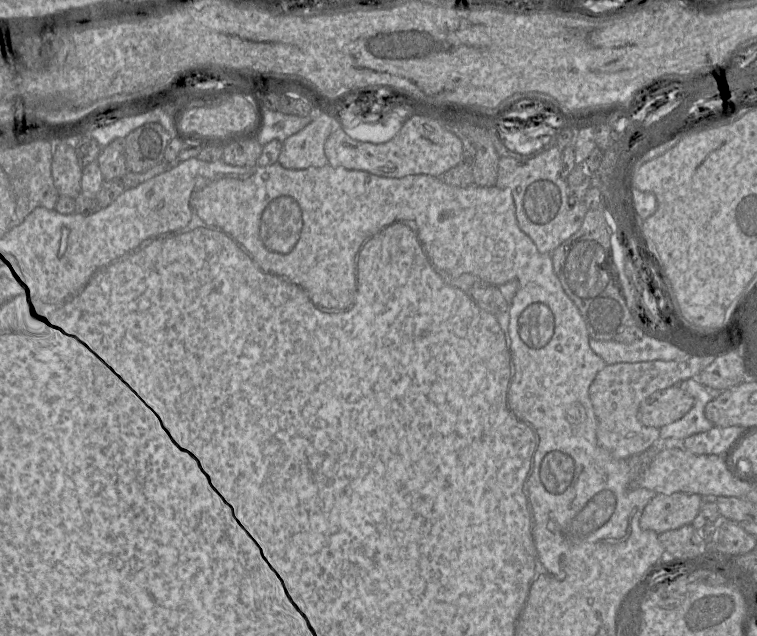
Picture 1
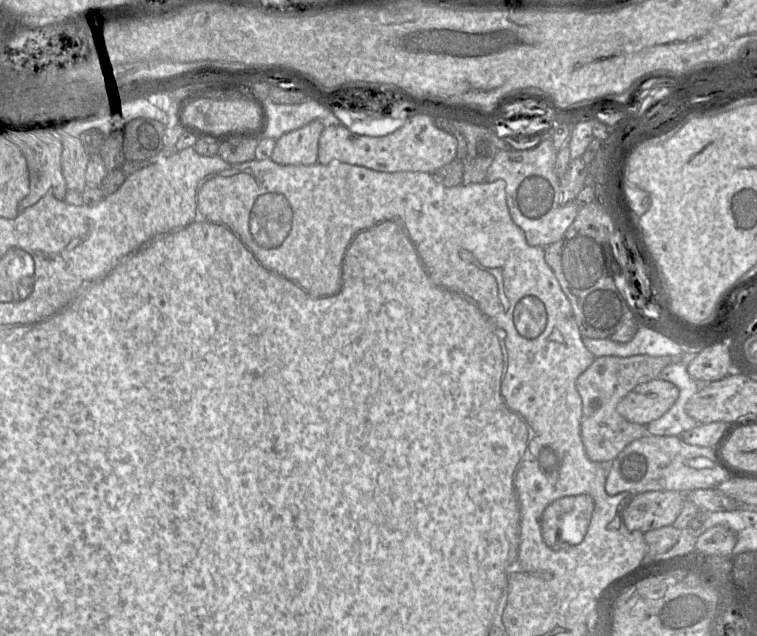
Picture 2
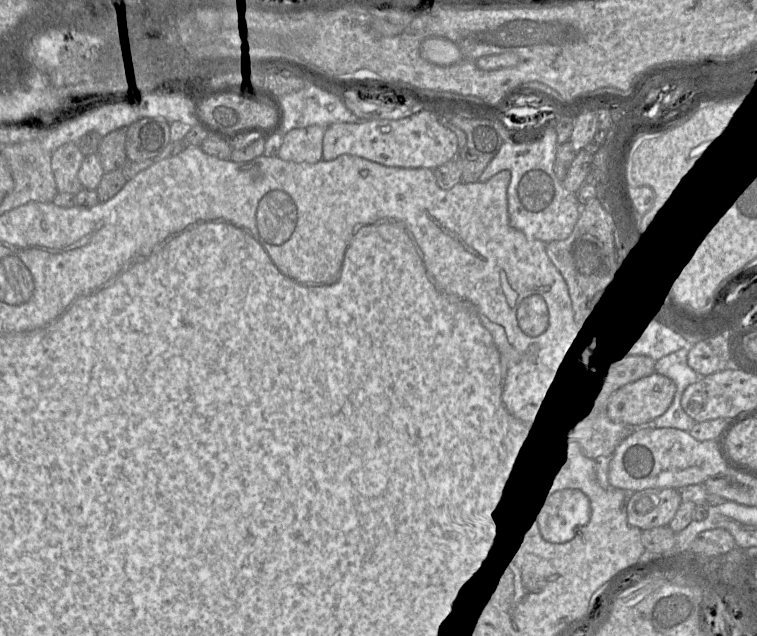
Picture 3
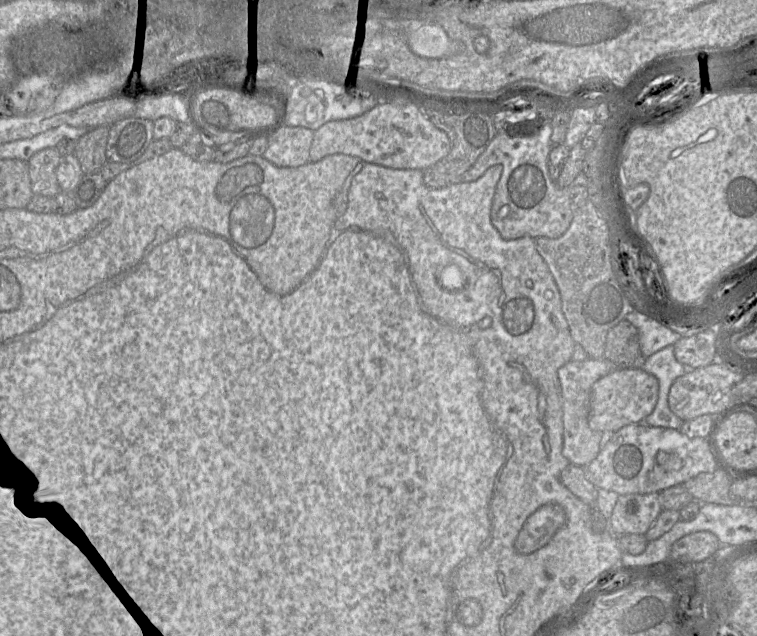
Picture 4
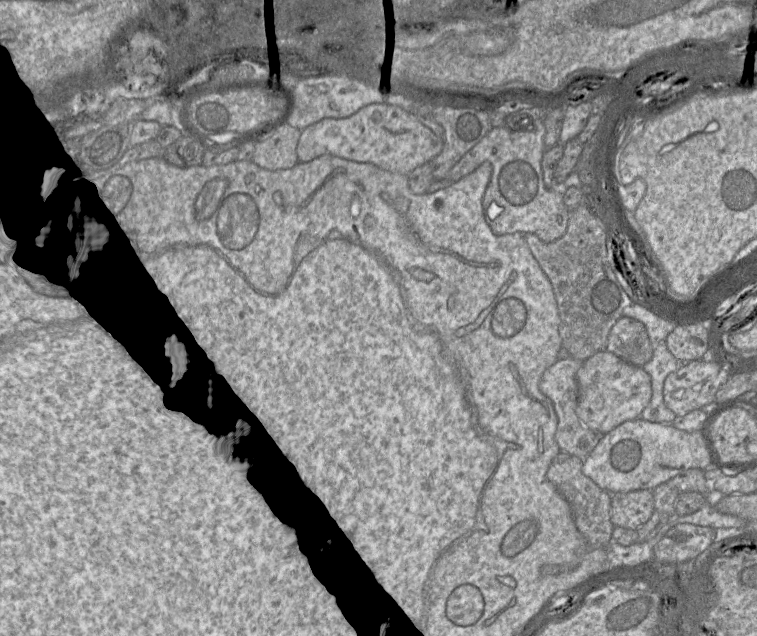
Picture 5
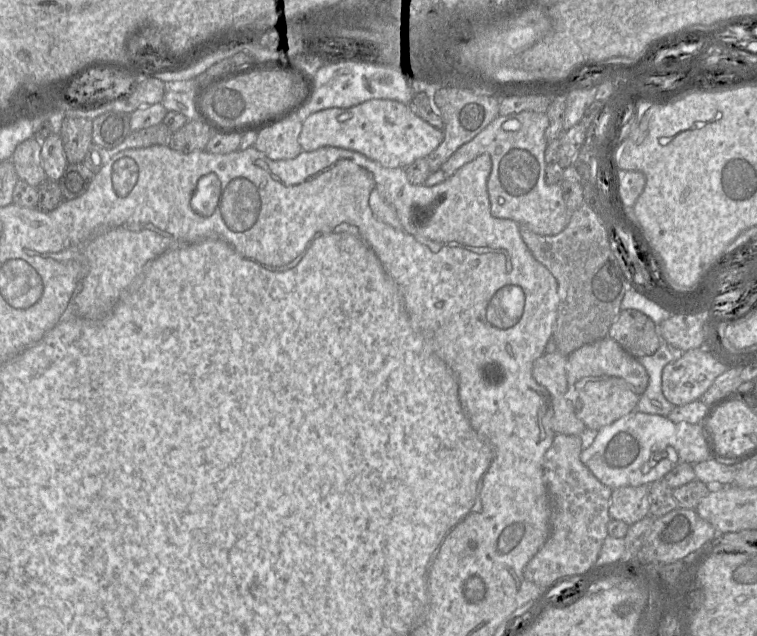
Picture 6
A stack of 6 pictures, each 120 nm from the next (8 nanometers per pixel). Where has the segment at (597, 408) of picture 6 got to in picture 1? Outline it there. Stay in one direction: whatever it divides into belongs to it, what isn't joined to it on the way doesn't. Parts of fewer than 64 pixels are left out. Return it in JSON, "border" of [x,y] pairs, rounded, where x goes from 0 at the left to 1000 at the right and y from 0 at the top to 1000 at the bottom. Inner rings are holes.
{"border":[[[897,605],[867,615],[845,637],[843,659],[853,670],[873,673],[906,653],[917,626]]]}

